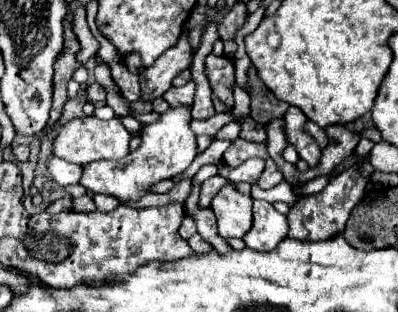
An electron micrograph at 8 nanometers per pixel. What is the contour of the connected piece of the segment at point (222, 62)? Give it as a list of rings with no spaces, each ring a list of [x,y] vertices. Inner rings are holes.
[[[209,54],[205,60],[205,74],[211,82],[213,94],[217,94],[227,106],[233,106],[233,80],[235,80],[235,66],[229,58],[225,56],[215,56]]]

